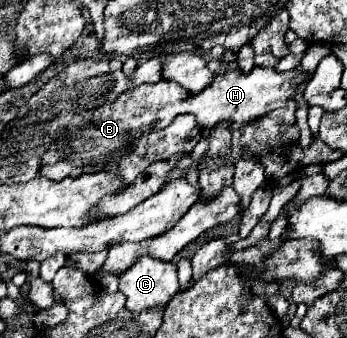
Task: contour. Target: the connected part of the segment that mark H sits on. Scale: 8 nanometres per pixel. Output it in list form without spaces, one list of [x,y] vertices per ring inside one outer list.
[[[255,67],[251,73],[243,73],[239,69],[231,69],[225,75],[217,75],[215,81],[205,87],[201,93],[191,95],[187,101],[178,101],[168,104],[159,111],[159,119],[153,129],[163,129],[167,127],[176,116],[184,113],[191,113],[197,117],[201,129],[211,129],[221,121],[229,123],[241,123],[247,119],[257,119],[263,115],[269,115],[275,109],[281,109],[287,105],[289,99],[295,97],[297,87],[305,81],[303,71],[293,69],[289,73],[281,73],[277,69],[265,69],[265,67]]]

